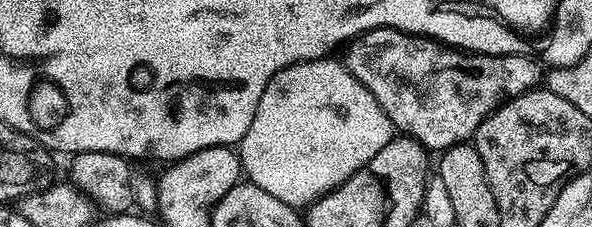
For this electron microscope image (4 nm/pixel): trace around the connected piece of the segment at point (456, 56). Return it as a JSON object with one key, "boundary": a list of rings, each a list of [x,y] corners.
{"boundary":[[[374,28],[345,45],[344,63],[354,77],[380,102],[384,114],[401,135],[417,140],[427,150],[445,150],[453,144],[467,143],[488,114],[522,92],[539,87],[544,72],[537,59],[521,56],[479,56],[445,47],[437,40],[412,36],[395,28]]]}

